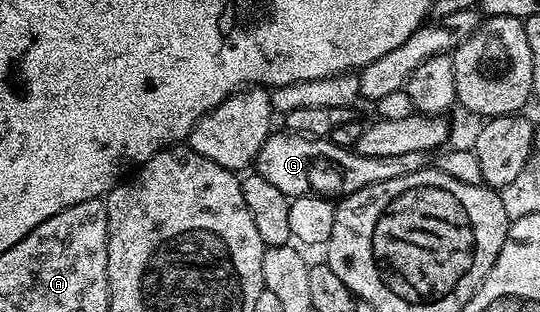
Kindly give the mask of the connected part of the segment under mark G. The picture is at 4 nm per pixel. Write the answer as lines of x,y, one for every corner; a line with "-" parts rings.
272,133
264,141
256,160
256,174
276,185
276,189
290,196
291,200
311,192
338,191
342,195
351,195
368,185
392,181
392,177
427,170
432,163
429,151
400,153
400,157
364,157
356,149
331,143
329,138
312,139
309,135
281,134

